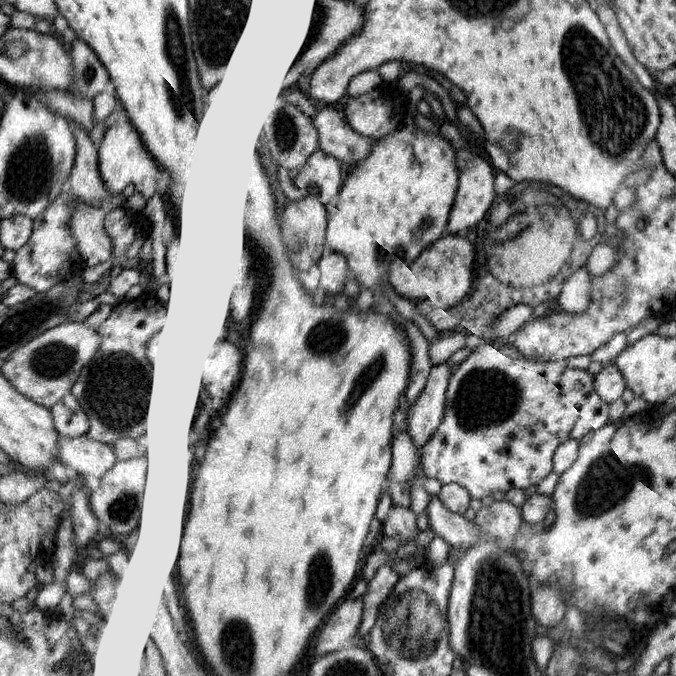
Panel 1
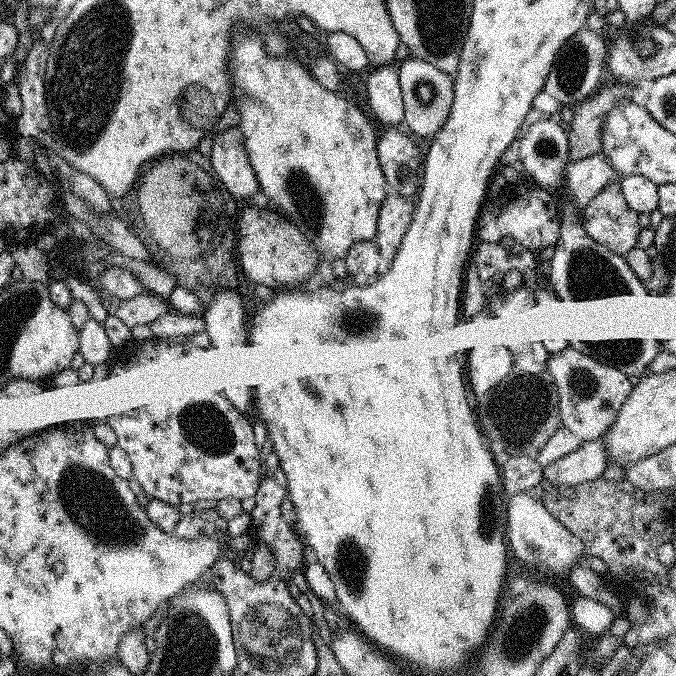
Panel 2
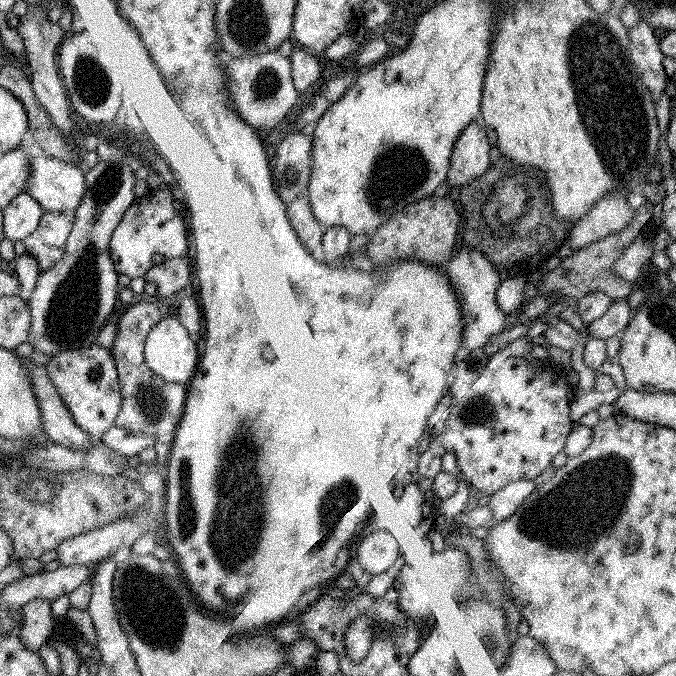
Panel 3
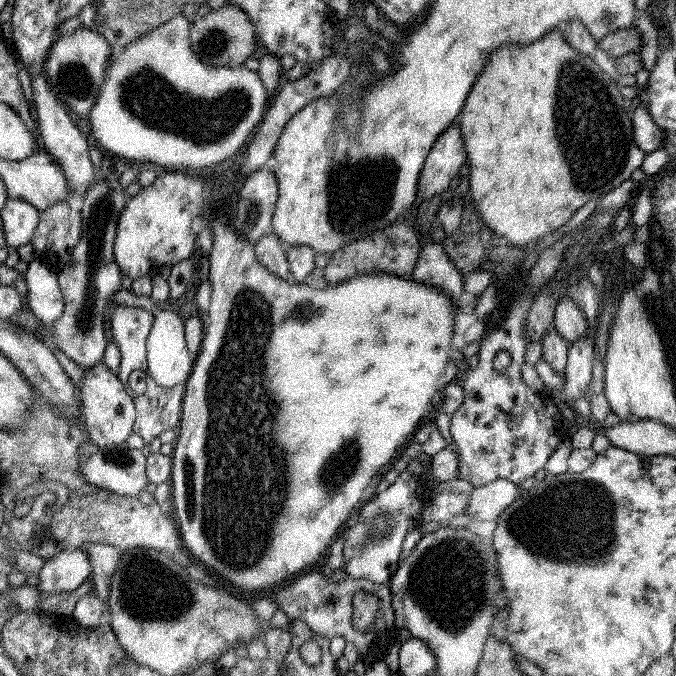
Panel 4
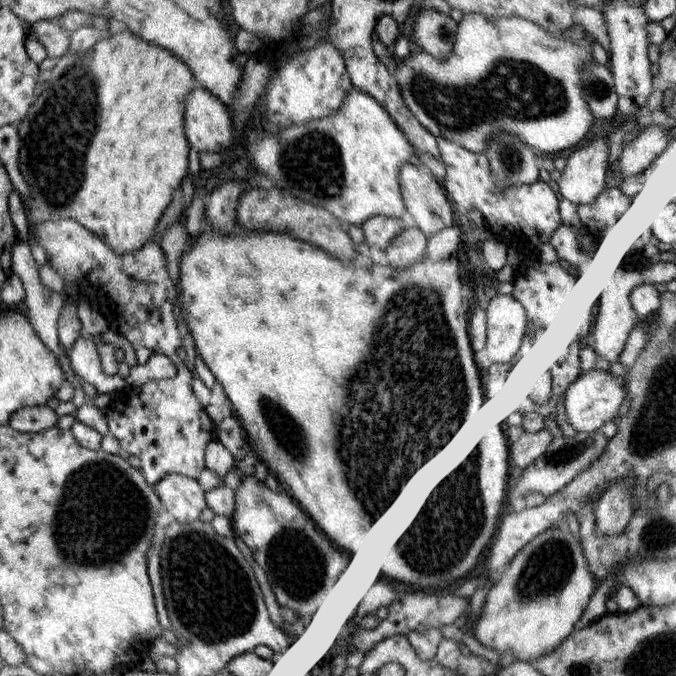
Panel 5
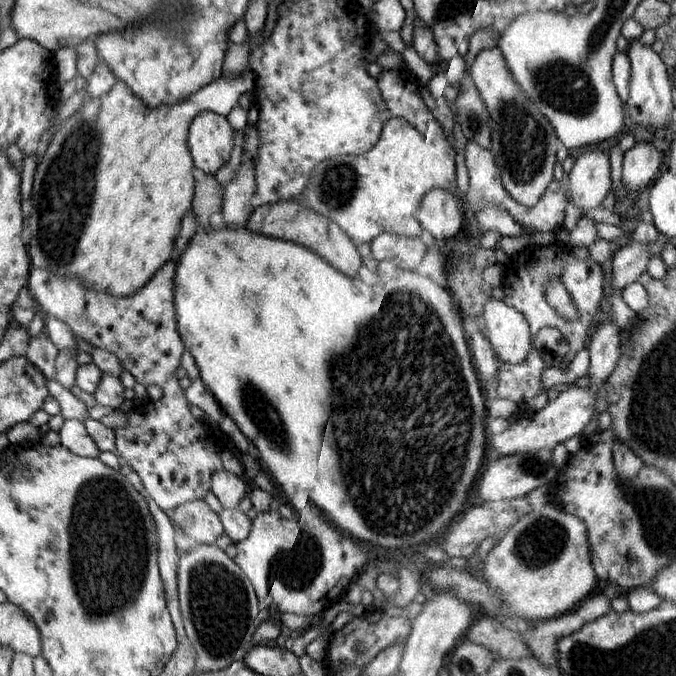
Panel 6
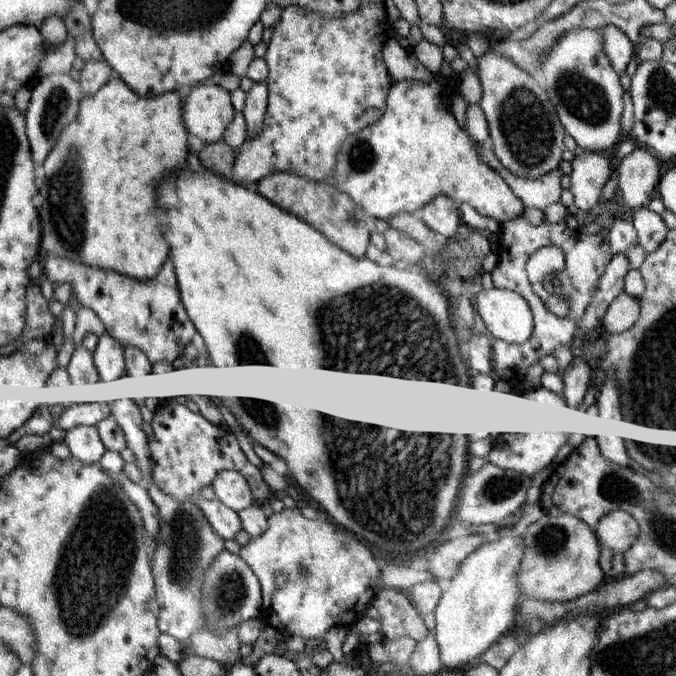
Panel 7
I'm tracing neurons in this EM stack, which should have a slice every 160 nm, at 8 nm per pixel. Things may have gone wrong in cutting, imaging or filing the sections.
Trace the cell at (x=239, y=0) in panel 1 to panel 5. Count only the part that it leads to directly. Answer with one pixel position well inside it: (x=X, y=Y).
(x=435, y=32)

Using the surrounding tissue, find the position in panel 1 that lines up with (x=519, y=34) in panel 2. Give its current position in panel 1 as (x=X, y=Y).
(x=144, y=50)

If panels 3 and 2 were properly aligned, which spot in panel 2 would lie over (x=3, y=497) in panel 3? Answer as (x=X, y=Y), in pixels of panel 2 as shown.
(x=672, y=504)

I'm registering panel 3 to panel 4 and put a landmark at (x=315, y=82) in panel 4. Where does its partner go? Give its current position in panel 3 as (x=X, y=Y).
(x=338, y=68)

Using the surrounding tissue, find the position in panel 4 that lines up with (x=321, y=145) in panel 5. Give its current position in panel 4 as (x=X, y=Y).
(x=337, y=169)

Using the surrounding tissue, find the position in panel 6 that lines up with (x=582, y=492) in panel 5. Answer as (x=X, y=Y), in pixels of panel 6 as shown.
(x=575, y=491)

